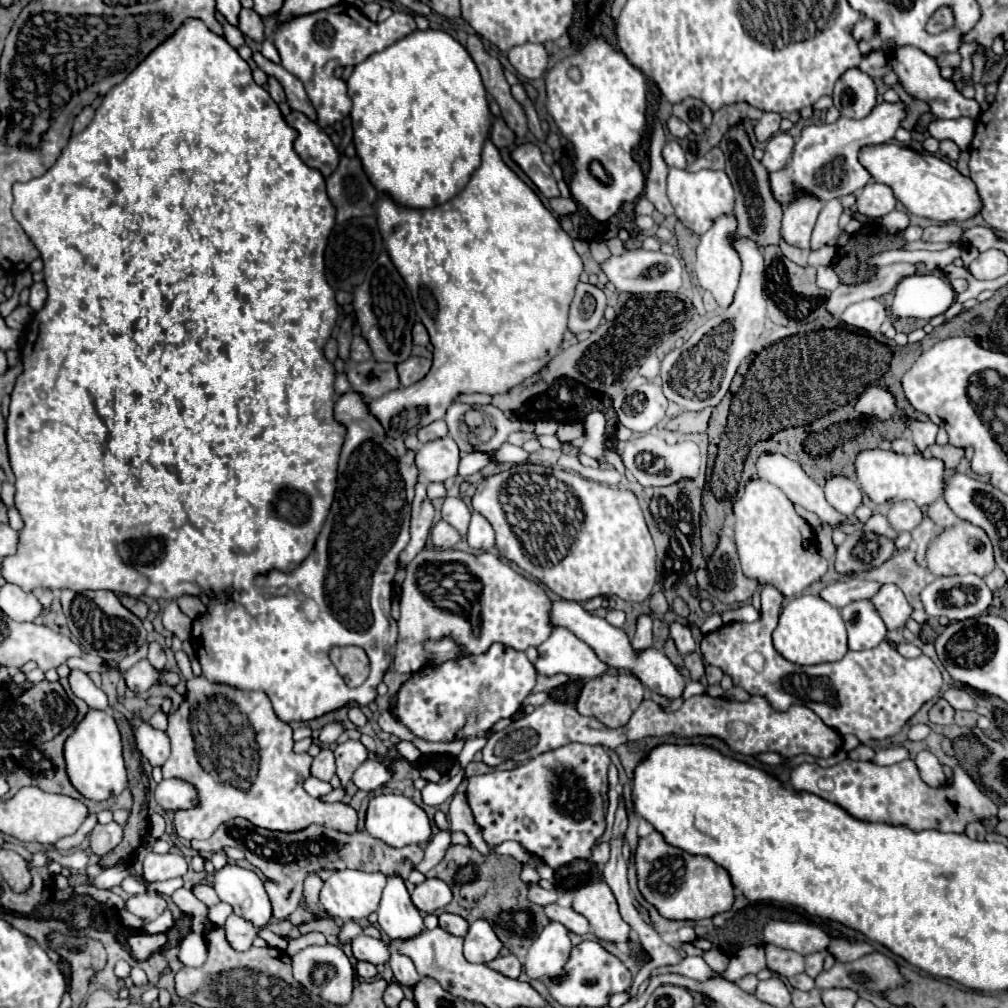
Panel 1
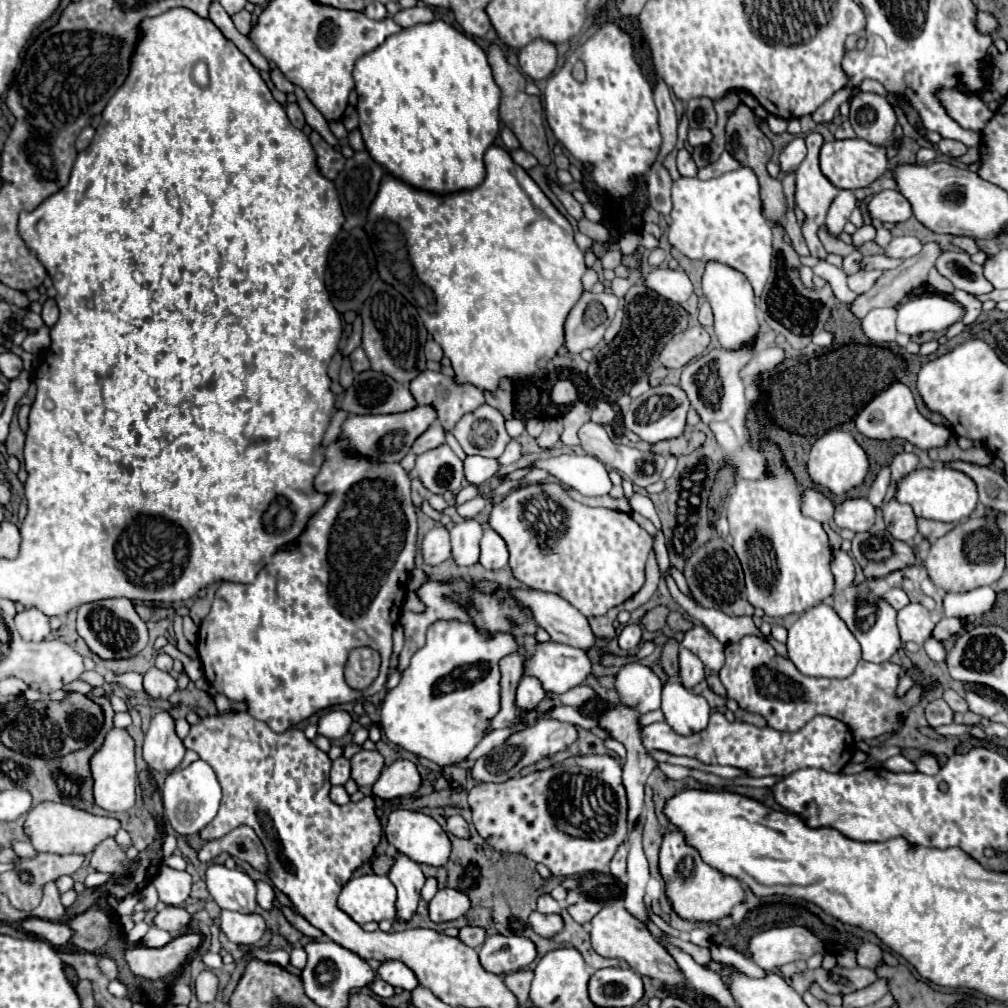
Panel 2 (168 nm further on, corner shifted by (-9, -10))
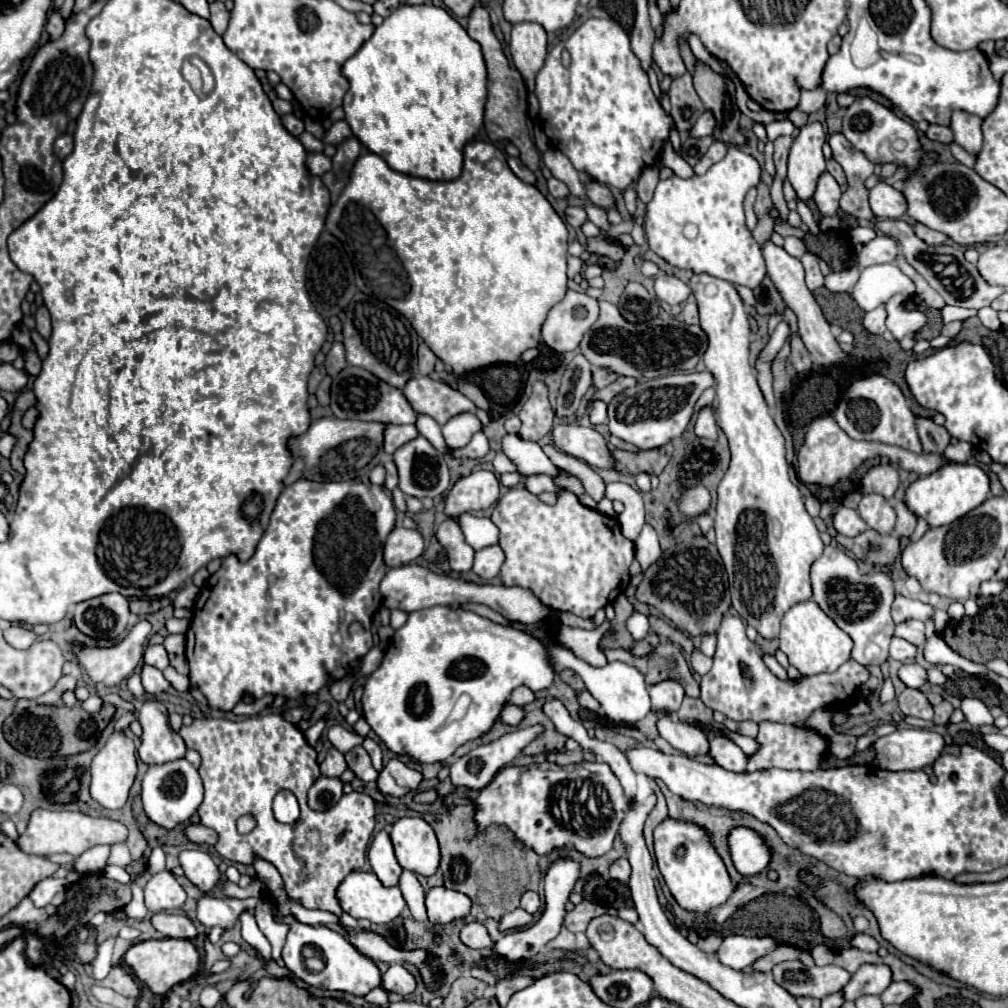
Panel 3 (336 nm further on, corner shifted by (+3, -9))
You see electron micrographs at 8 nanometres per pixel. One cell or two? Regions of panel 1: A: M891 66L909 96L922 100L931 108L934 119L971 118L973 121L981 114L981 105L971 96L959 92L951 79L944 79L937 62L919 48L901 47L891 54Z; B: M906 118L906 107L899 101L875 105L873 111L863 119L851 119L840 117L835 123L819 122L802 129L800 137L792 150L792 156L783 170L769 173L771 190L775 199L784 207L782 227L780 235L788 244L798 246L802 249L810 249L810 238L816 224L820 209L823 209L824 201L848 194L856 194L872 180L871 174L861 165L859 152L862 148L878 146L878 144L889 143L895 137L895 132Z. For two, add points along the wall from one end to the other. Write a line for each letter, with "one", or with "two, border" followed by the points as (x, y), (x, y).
A: one
B: two, border (823, 201), (808, 189), (799, 188), (784, 207)

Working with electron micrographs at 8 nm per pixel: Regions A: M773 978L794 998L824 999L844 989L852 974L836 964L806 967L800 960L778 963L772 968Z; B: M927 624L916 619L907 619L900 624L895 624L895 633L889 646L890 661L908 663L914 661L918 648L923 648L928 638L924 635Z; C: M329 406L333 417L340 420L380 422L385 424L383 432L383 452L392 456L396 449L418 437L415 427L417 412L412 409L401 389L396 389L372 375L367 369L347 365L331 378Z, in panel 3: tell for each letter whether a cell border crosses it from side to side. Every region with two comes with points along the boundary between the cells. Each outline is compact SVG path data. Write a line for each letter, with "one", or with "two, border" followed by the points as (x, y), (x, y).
A: one
B: two, border (894, 636), (905, 638), (919, 647)
C: two, border (385, 424), (410, 423), (414, 425)

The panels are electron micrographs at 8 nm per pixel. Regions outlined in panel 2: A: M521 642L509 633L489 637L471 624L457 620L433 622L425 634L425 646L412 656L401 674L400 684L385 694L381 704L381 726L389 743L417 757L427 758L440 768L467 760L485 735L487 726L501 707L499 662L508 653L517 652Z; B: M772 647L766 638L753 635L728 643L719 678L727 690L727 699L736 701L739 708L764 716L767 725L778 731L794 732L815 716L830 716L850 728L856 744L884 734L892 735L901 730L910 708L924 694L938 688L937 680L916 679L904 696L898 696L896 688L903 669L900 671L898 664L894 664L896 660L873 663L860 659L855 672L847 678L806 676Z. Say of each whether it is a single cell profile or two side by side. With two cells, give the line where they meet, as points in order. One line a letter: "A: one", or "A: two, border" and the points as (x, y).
A: one
B: one

